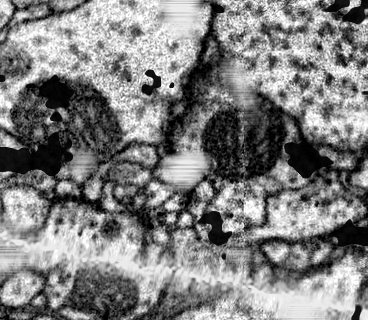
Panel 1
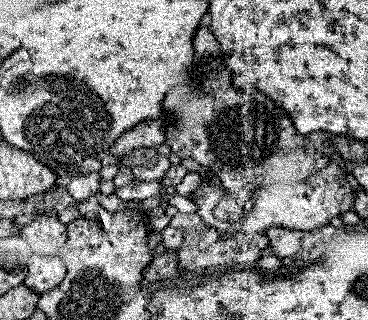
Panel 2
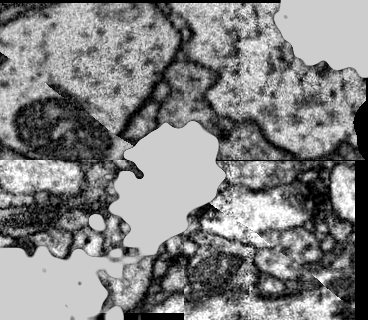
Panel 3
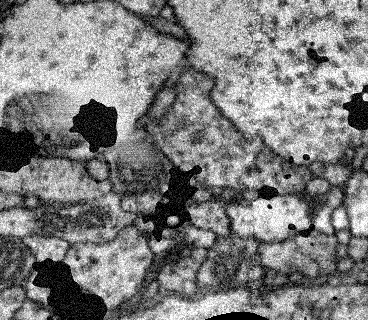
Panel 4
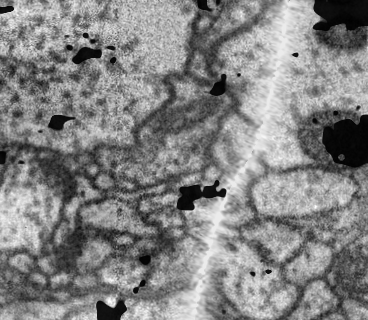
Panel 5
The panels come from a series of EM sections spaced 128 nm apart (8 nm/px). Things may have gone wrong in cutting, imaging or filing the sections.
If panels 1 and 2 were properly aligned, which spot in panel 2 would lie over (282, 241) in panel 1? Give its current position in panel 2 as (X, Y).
(285, 231)

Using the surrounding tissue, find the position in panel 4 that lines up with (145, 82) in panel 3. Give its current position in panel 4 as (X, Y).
(155, 86)

